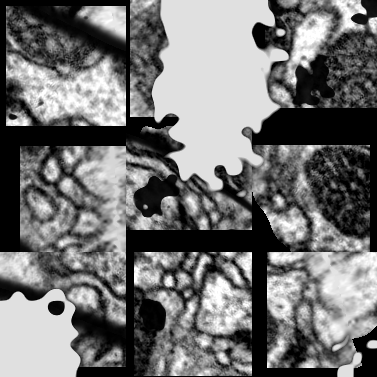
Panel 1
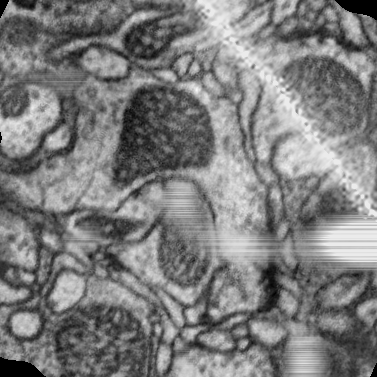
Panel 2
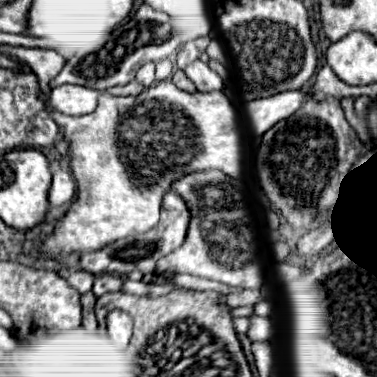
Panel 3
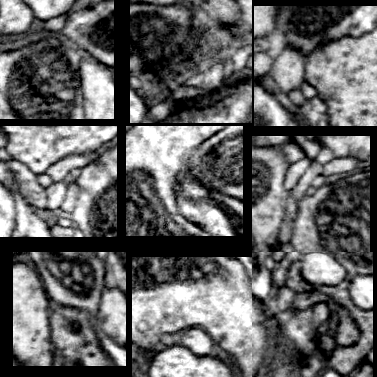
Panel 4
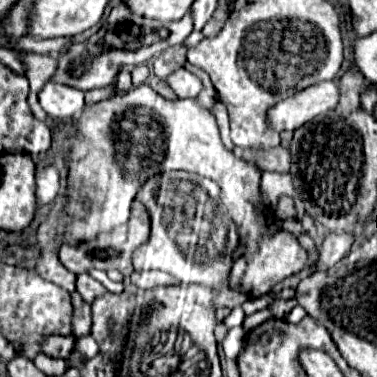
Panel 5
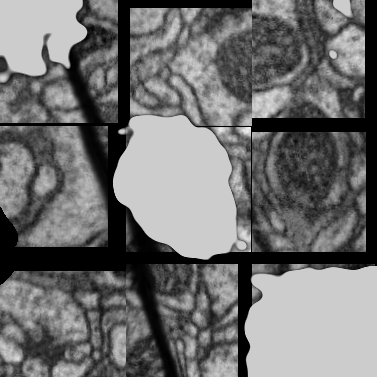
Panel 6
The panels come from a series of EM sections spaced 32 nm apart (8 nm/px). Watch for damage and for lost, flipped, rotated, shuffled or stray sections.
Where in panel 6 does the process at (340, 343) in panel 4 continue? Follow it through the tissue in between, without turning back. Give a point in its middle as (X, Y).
(64, 372)

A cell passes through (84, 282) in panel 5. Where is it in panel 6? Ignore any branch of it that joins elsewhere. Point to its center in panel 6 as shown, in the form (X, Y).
(114, 299)

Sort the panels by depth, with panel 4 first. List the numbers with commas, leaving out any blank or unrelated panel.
4, 2, 6, 3, 1, 5

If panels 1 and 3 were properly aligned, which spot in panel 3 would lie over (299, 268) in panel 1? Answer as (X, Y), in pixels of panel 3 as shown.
(208, 57)

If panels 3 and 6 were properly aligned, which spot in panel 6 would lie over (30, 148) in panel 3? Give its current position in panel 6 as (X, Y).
(14, 140)

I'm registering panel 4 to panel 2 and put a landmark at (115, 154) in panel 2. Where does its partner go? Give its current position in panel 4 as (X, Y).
(188, 281)

